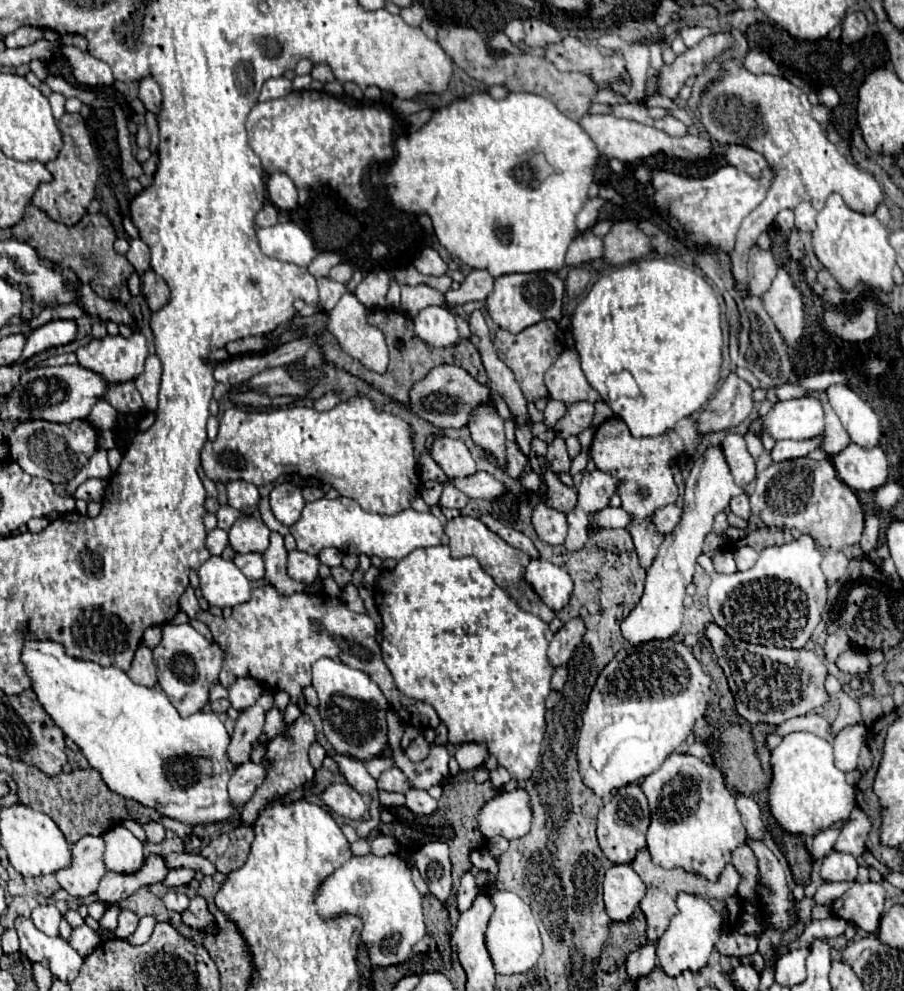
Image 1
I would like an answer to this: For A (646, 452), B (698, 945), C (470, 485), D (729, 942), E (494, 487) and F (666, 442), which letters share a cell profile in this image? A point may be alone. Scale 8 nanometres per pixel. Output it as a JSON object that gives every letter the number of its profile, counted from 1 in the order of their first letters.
{"A":1,"B":2,"C":3,"D":4,"E":3,"F":1}

